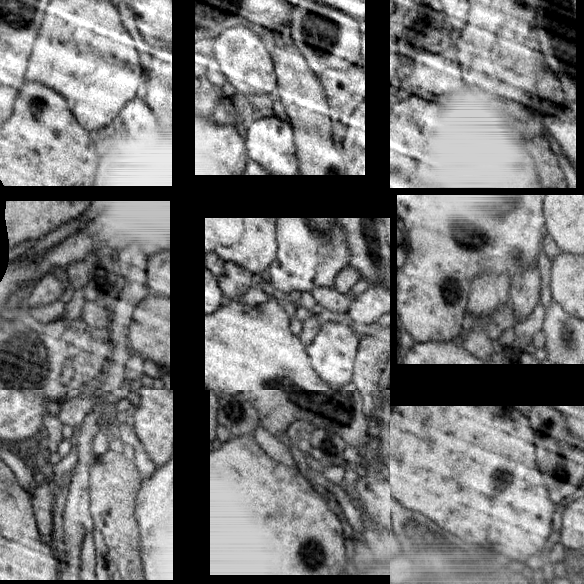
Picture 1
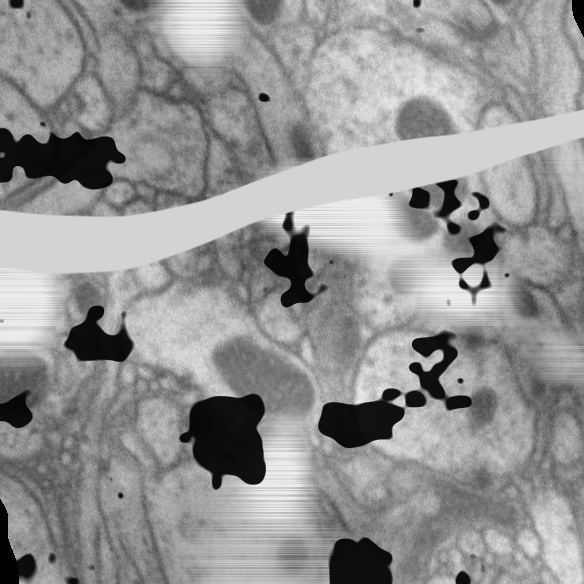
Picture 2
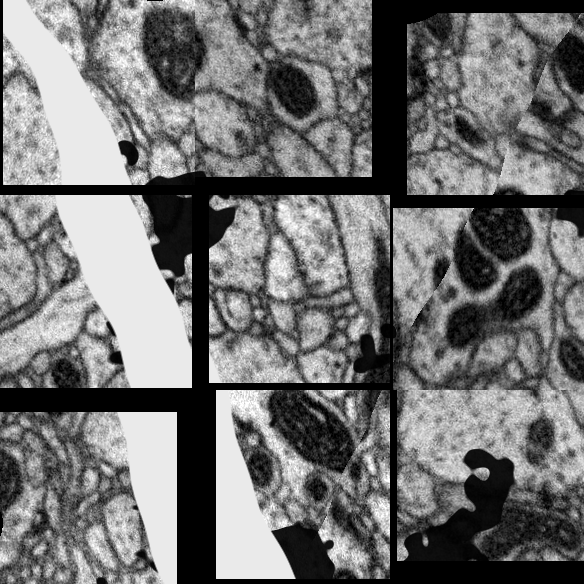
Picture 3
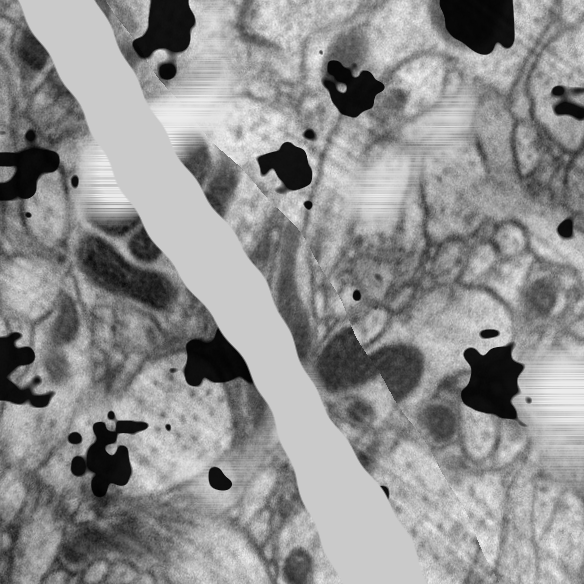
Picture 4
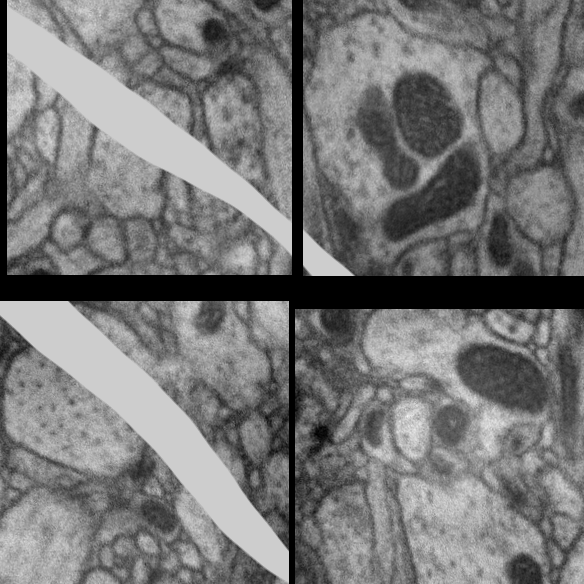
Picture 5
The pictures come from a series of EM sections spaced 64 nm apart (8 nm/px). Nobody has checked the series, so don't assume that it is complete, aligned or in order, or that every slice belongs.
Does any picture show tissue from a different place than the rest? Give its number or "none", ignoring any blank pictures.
none

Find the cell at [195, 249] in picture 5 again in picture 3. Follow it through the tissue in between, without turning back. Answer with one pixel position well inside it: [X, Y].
[317, 327]

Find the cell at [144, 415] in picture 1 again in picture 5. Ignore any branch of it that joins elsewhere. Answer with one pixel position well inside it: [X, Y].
[412, 419]

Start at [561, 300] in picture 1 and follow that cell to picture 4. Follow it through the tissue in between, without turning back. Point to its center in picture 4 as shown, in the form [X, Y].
[28, 283]

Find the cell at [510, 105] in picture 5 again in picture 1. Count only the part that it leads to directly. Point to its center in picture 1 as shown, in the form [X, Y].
[569, 212]

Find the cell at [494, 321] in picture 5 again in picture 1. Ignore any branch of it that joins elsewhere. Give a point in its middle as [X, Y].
[333, 351]

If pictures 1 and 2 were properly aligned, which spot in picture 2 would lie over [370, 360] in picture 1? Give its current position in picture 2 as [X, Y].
[321, 313]

